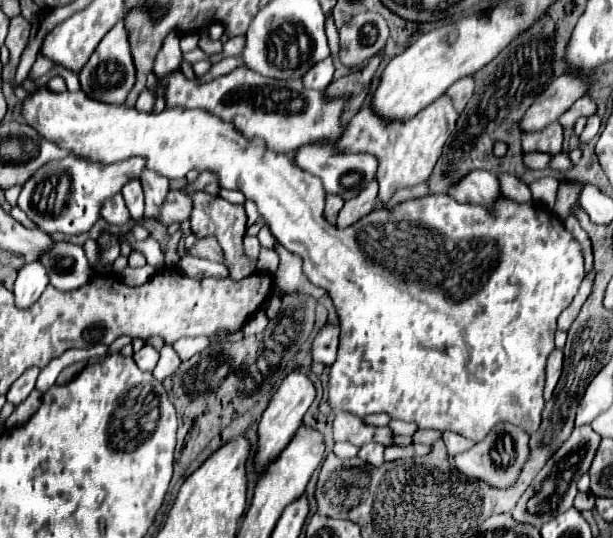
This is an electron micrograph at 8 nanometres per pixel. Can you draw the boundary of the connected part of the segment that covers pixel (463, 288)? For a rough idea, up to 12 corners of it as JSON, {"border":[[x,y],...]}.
{"border":[[38,87],[78,157],[216,171],[338,307],[332,411],[540,427],[582,245],[426,195],[330,225],[204,109]]}

